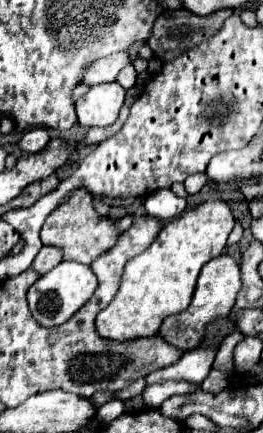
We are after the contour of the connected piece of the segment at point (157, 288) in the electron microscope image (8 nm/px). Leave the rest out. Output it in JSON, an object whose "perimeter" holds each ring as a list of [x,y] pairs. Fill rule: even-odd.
{"perimeter":[[[225,200],[203,202],[173,218],[143,254],[127,262],[115,300],[95,320],[97,334],[117,342],[155,336],[167,316],[189,306],[203,264],[223,254],[233,226],[235,216]]]}

